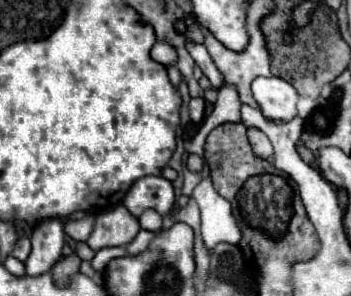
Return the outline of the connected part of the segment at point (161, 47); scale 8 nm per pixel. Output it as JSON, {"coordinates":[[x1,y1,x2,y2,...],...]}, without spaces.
{"coordinates":[[157,41,151,49,151,59,165,67,171,67,177,63,177,49,167,41]]}

